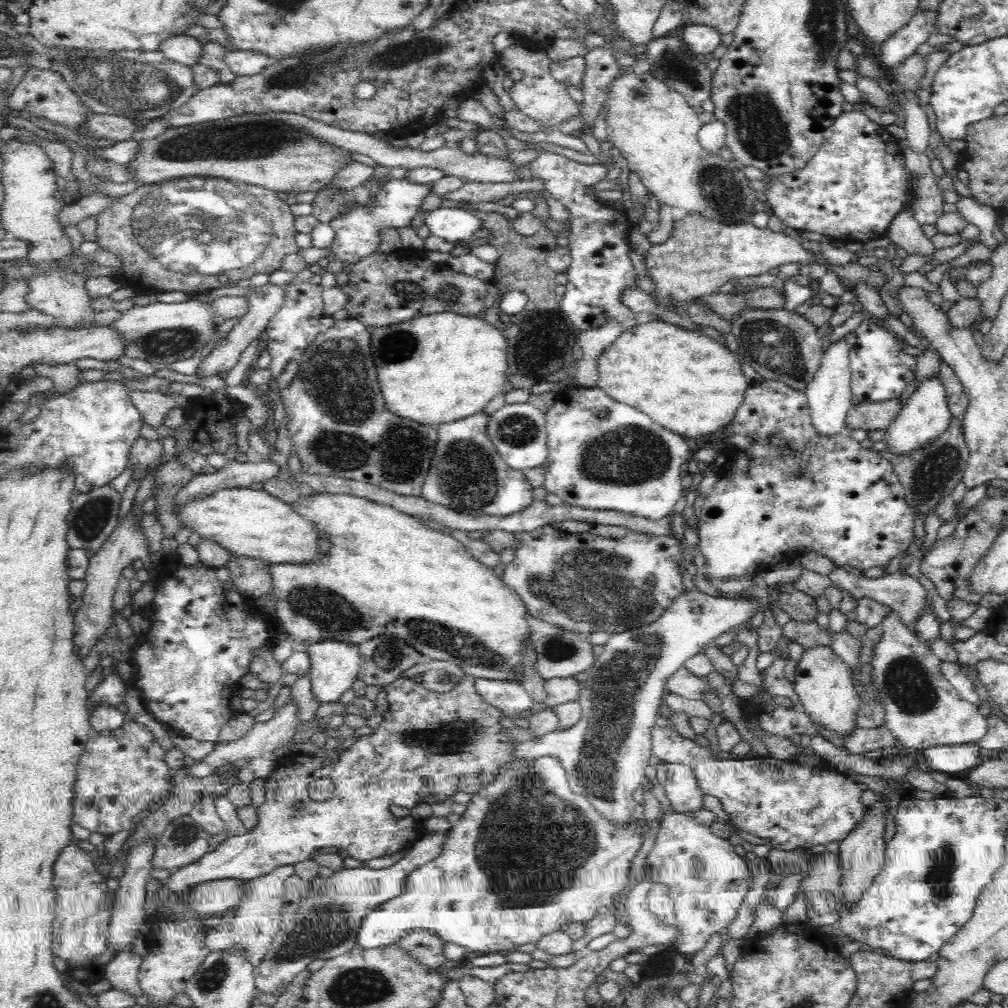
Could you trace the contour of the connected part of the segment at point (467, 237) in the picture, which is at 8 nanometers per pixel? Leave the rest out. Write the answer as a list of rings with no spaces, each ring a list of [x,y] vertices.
[[[439,207],[432,209],[425,220],[432,236],[437,236],[454,244],[467,248],[475,239],[478,230],[481,230],[481,220],[468,212],[465,208]]]

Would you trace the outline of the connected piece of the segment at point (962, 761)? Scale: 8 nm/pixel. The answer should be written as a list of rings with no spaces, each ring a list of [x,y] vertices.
[[[977,742],[946,745],[924,749],[925,763],[934,772],[944,772],[947,776],[973,769],[982,760],[981,746]]]

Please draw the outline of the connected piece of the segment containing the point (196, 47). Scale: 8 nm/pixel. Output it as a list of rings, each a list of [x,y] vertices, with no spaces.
[[[190,35],[174,36],[162,42],[160,51],[174,62],[193,67],[199,64],[204,54],[204,41]]]

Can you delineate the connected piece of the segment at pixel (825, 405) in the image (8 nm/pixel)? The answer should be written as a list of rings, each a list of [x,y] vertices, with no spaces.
[[[845,336],[832,342],[822,355],[820,368],[818,368],[815,377],[804,391],[812,412],[814,428],[820,435],[831,436],[846,431],[848,410],[853,408],[849,354],[849,346],[845,342]]]

